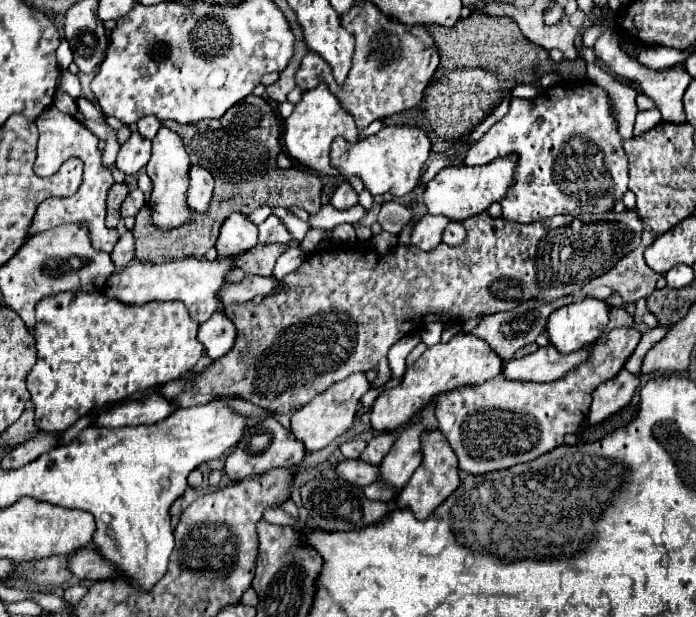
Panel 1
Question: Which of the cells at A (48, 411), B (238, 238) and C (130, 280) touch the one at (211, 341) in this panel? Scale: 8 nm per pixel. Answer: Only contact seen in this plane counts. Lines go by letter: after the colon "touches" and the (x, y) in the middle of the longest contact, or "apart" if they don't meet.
A: touches (199, 339)
B: apart
C: touches (210, 317)

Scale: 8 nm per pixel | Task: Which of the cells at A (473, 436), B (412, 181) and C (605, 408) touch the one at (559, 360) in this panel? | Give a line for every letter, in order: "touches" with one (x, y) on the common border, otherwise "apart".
A: touches (548, 381)
B: apart
C: apart

